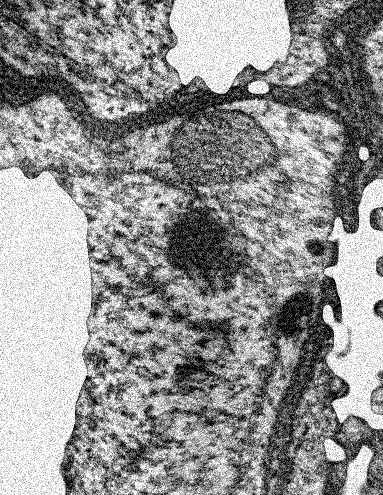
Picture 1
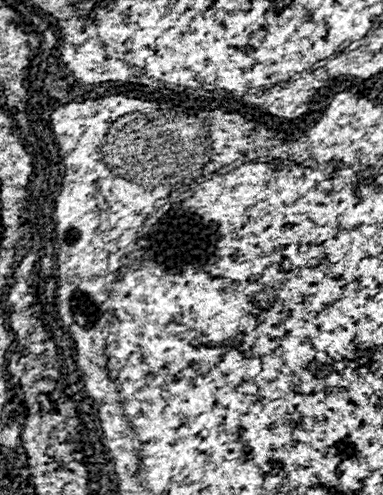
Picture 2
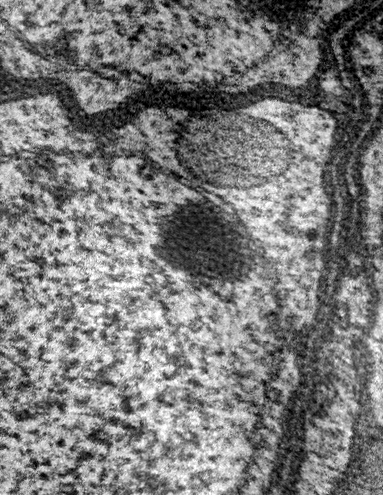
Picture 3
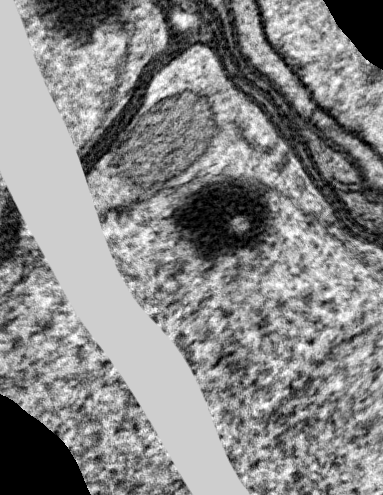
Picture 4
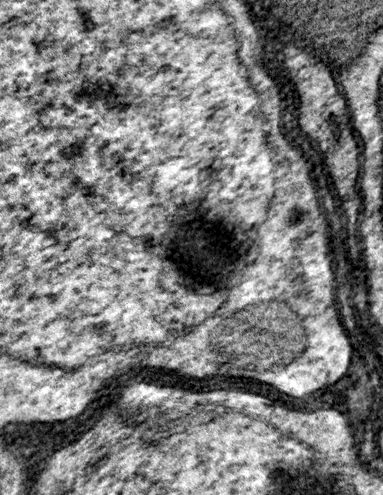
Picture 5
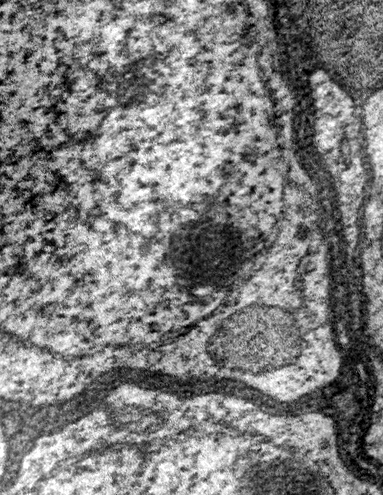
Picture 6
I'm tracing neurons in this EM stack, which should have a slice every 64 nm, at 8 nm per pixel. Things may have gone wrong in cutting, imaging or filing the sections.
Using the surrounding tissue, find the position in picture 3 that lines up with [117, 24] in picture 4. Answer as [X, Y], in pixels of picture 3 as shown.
[277, 31]

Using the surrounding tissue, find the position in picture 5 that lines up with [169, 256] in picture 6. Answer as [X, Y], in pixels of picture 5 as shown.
[172, 257]

